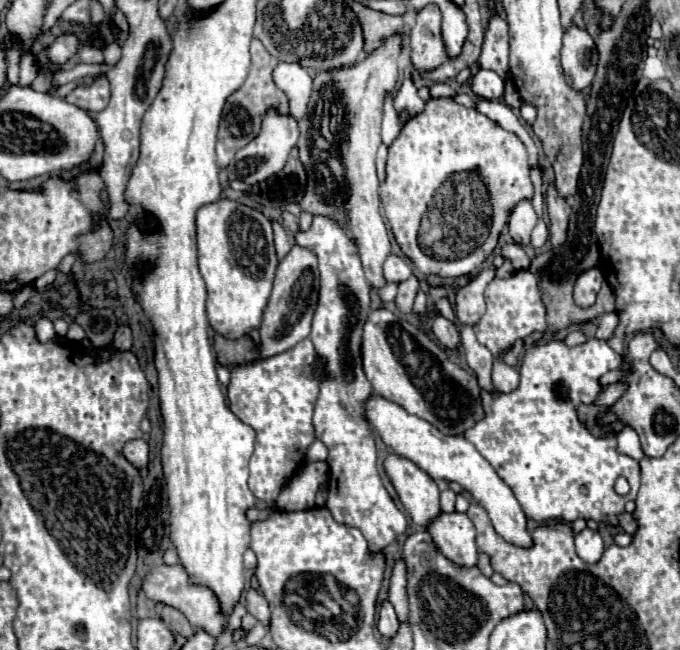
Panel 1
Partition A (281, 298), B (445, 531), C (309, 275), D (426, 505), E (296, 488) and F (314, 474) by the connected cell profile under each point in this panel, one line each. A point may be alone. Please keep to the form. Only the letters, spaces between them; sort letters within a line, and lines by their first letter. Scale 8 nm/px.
A C
B
D
E F

